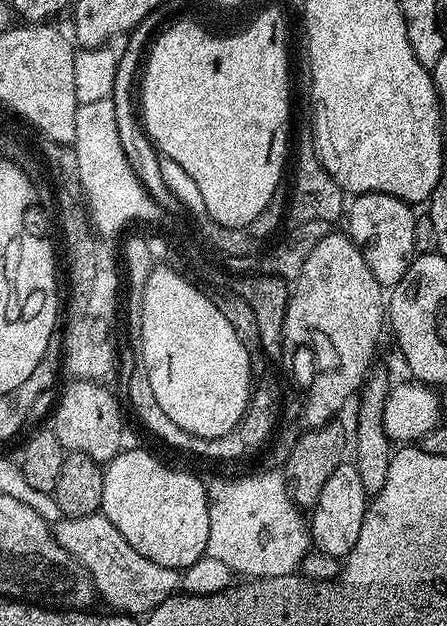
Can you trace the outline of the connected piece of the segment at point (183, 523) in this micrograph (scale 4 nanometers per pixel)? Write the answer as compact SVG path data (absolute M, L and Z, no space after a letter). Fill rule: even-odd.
M120 450L104 467L100 511L142 557L183 569L207 552L210 537L208 488L188 471L175 471L148 451Z

